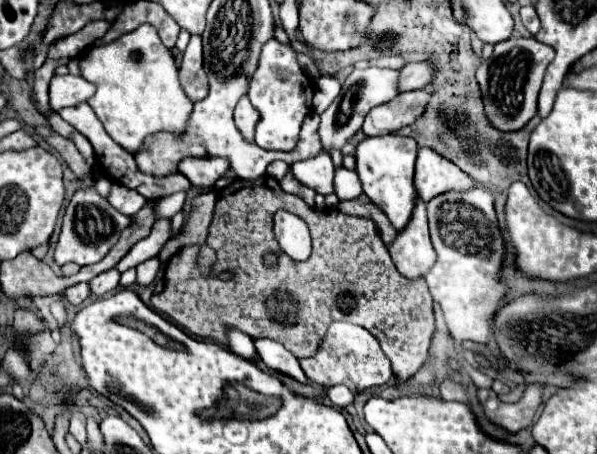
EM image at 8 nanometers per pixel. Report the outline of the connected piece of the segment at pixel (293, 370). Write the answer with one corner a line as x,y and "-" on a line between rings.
255,339
257,353
261,361
275,373
287,375
299,383
307,383
307,377
301,373
297,357
293,357
281,343
271,341
271,339

